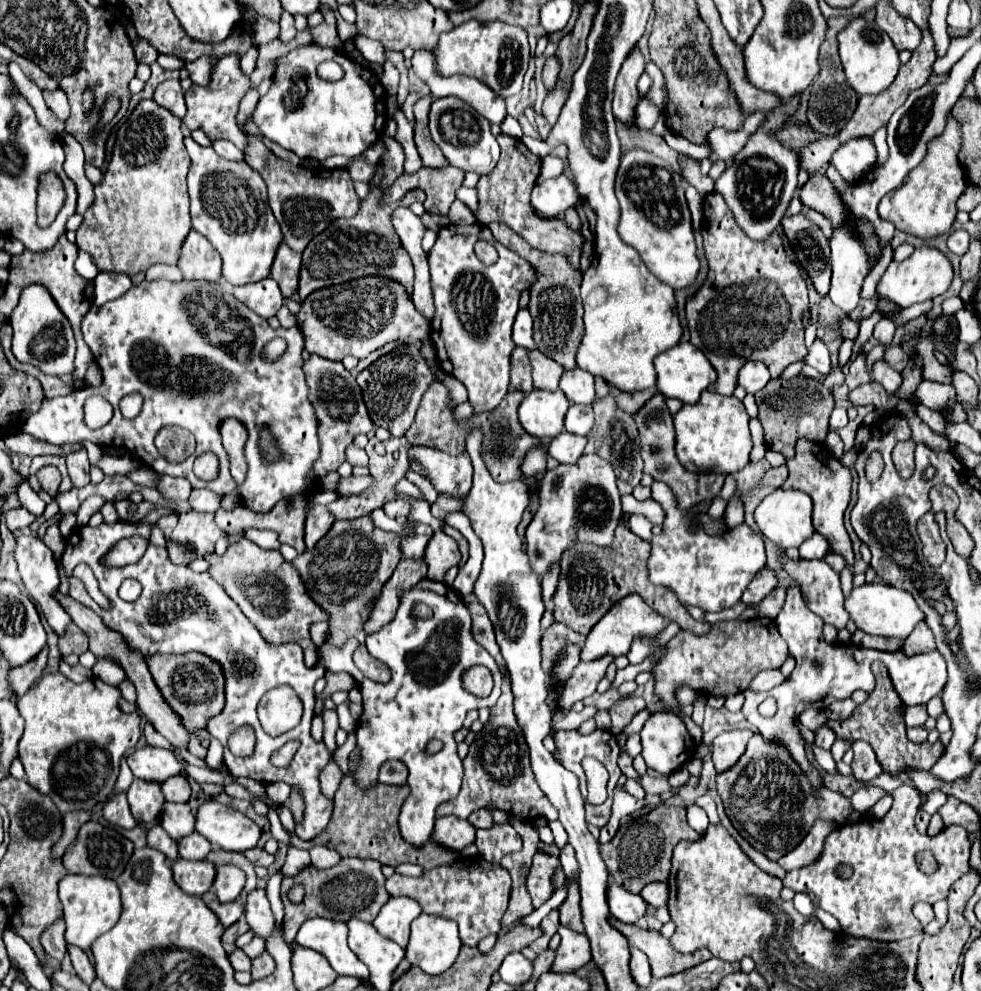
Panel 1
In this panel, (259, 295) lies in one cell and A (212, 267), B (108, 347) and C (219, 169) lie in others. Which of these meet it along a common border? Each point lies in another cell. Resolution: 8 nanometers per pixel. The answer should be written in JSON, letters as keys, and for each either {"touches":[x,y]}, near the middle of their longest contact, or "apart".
{"A":"apart","B":{"touches":[247,306]},"C":{"touches":[250,282]}}

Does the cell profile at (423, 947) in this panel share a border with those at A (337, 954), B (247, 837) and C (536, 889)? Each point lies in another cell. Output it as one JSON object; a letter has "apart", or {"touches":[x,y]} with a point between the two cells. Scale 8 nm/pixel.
{"A":"apart","B":"apart","C":"apart"}

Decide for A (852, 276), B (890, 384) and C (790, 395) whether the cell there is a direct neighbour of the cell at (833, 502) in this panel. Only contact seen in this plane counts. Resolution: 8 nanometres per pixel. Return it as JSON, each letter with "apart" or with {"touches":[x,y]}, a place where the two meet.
{"A":"apart","B":"apart","C":{"touches":[807,440]}}

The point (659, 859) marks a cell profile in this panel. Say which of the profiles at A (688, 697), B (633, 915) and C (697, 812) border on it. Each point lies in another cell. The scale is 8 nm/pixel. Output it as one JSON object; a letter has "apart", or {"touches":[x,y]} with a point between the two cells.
{"A":"apart","B":{"touches":[624,888]},"C":{"touches":[689,823]}}

